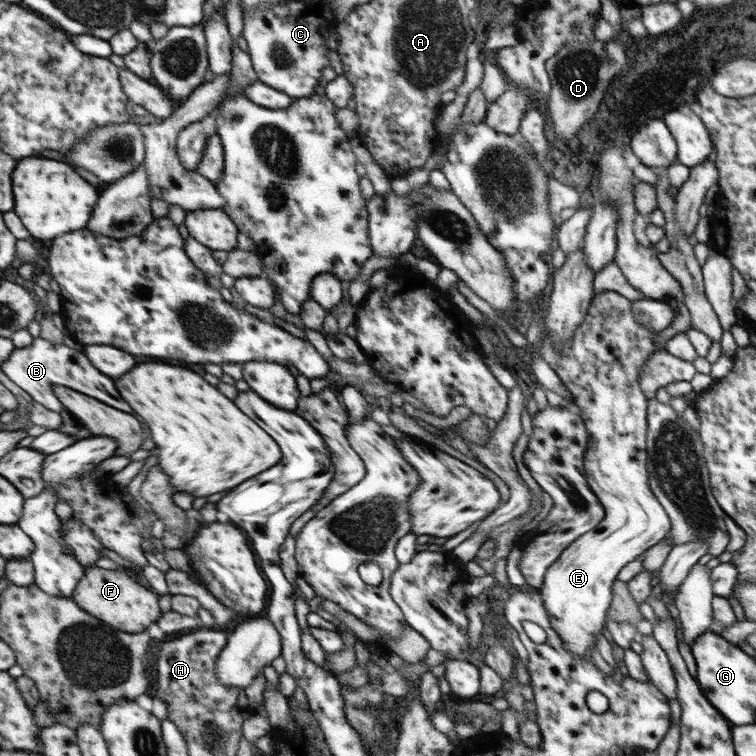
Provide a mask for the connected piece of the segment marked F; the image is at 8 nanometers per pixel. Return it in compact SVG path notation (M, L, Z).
M89 568L85 578L79 582L73 600L81 604L89 614L113 624L115 628L125 628L125 632L145 632L151 624L155 624L163 610L159 606L159 594L135 582L121 570L105 570L105 568Z

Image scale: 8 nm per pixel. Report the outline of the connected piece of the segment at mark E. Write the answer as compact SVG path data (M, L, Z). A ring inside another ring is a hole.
M605 291L596 294L592 297L591 306L588 308L588 312L584 316L581 324L577 326L570 343L567 343L560 350L559 356L551 356L550 336L547 335L547 330L545 330L545 336L541 346L539 346L539 356L547 362L553 369L553 372L560 378L562 385L570 392L570 399L574 409L580 412L580 416L585 416L585 429L589 428L588 436L593 436L593 444L589 444L589 456L584 456L584 476L589 476L589 484L593 484L593 492L597 492L596 497L598 500L601 500L601 504L605 504L605 524L601 524L600 529L595 528L581 535L575 542L565 548L564 551L561 551L559 558L557 558L555 562L549 566L547 572L545 572L543 576L543 586L539 588L545 609L548 610L548 616L550 620L552 620L553 630L556 630L557 637L560 637L561 642L564 642L565 650L568 650L569 653L577 657L583 657L583 659L590 659L589 653L591 652L591 648L595 647L595 635L601 633L601 629L605 624L605 614L611 609L611 600L614 597L614 583L617 572L619 572L627 562L631 562L635 556L639 556L641 552L645 552L647 548L651 548L653 544L657 544L661 538L665 538L665 534L669 532L667 513L663 510L659 502L657 502L649 486L647 486L647 469L645 468L645 428L647 428L647 426L645 426L645 404L647 404L647 400L645 400L645 396L643 396L637 384L637 378L635 378L635 374L639 374L641 365L648 359L648 356L654 352L663 351L664 348L659 349L657 345L654 345L653 338L655 338L659 332L650 332L648 328L637 324L637 322L633 320L633 314L631 314L630 308L631 302L629 302L629 299L625 300L624 296L619 296L616 292Z

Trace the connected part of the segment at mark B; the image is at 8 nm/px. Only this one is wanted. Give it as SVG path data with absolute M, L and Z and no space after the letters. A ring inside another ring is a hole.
M39 336L34 339L31 346L23 349L16 348L13 354L11 354L10 359L2 364L2 369L13 382L16 382L35 401L43 404L49 410L60 413L65 409L64 404L59 400L54 391L55 385L63 385L88 394L105 404L113 405L115 408L119 408L119 410L135 414L135 410L117 392L115 380L109 378L103 372L99 372L83 350L75 350L75 348L69 348L69 346L59 344L58 342L52 343L50 340Z

